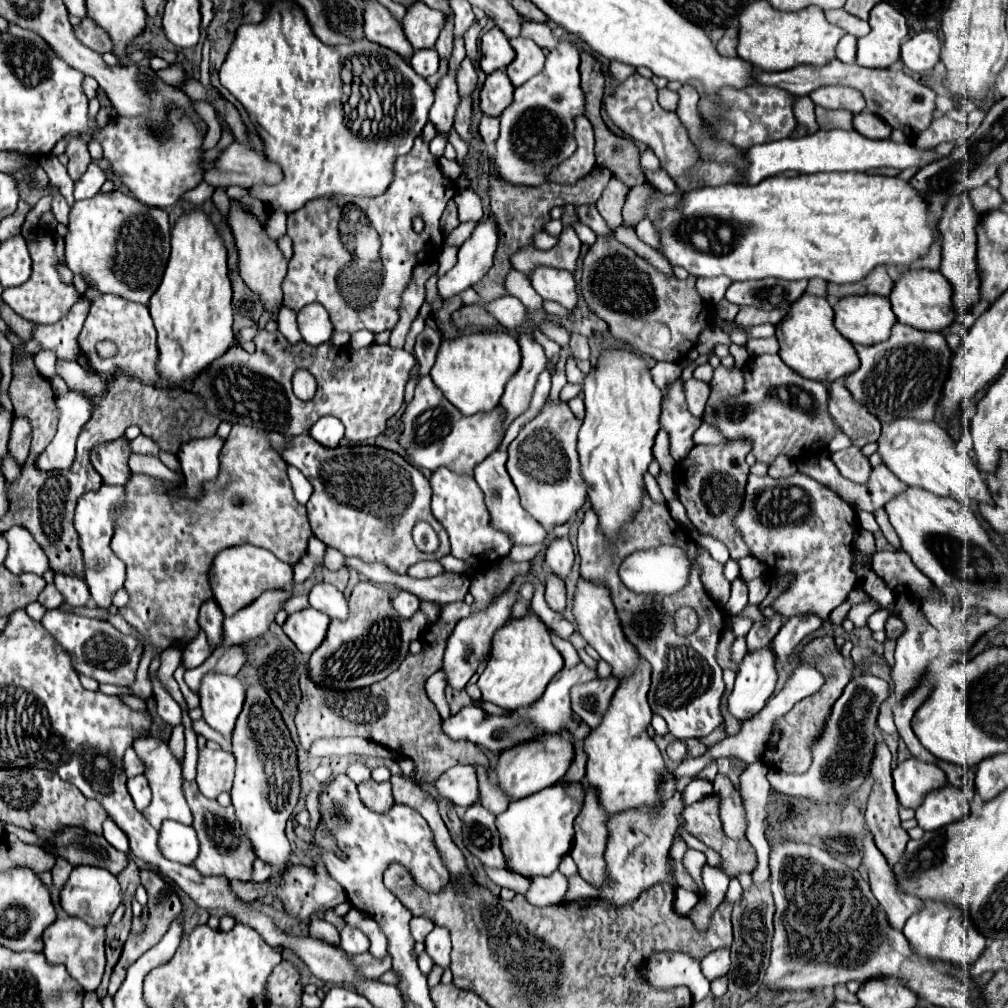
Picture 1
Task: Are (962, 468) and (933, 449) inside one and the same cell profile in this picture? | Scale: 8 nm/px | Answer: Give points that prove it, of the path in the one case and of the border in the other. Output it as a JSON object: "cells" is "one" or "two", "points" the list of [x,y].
{"cells":"one","points":[[948,454]]}

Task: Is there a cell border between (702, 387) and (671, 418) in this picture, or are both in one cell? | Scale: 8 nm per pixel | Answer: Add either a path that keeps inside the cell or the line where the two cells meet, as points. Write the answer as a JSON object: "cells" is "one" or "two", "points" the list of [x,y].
{"cells":"two","points":[[683,383],[686,404],[688,410],[690,411],[690,414],[692,414],[692,416],[702,418]]}

